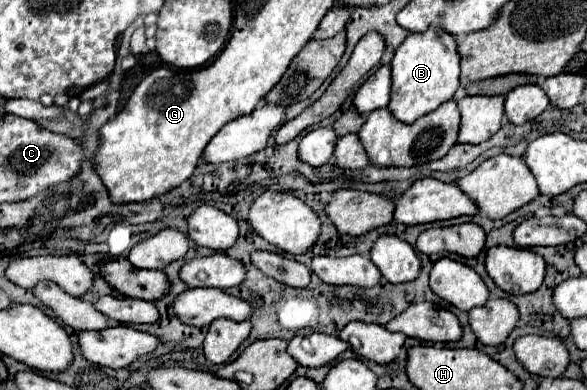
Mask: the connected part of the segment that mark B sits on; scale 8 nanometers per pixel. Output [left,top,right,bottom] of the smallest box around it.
[389,26,459,124]

